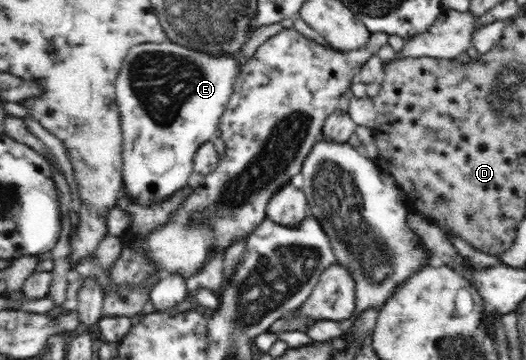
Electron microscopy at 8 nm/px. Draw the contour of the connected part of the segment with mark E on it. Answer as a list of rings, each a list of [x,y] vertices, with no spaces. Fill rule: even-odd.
[[[168,39],[129,49],[115,81],[115,96],[123,135],[123,191],[132,202],[151,206],[188,186],[194,154],[218,131],[240,72],[237,53],[214,55]]]

